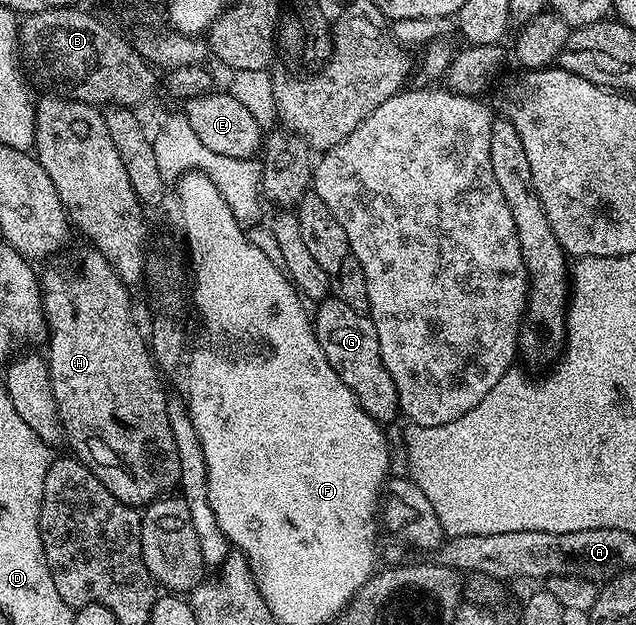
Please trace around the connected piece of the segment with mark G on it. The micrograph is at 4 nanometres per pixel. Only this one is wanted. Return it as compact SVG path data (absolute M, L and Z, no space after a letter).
M328 297L318 304L313 311L315 336L329 361L329 365L349 385L349 389L357 397L361 409L369 413L378 423L387 425L394 415L400 414L397 389L393 385L393 377L385 369L381 361L381 349L377 341L375 323L364 312L349 309L345 301L337 297Z

